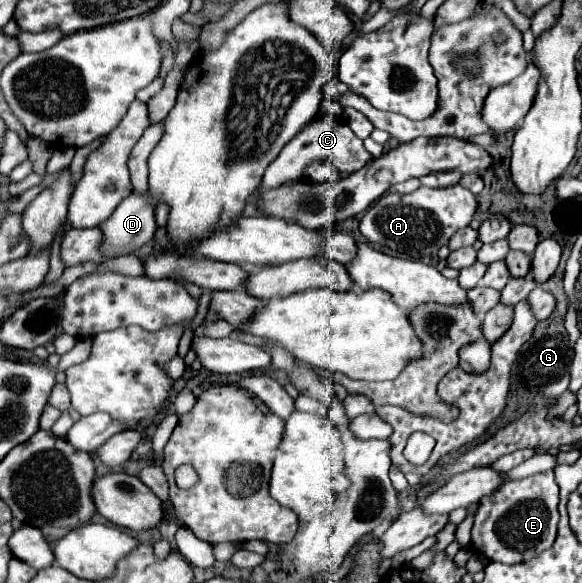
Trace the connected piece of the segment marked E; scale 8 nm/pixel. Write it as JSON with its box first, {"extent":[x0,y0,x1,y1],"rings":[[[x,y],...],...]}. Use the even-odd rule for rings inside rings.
{"extent":[472,471,558,565],"rings":[[[552,471],[508,481],[496,493],[492,493],[492,497],[484,497],[484,501],[480,501],[480,509],[474,515],[472,549],[484,555],[488,561],[508,565],[524,563],[554,543],[558,521],[558,485]]]}

